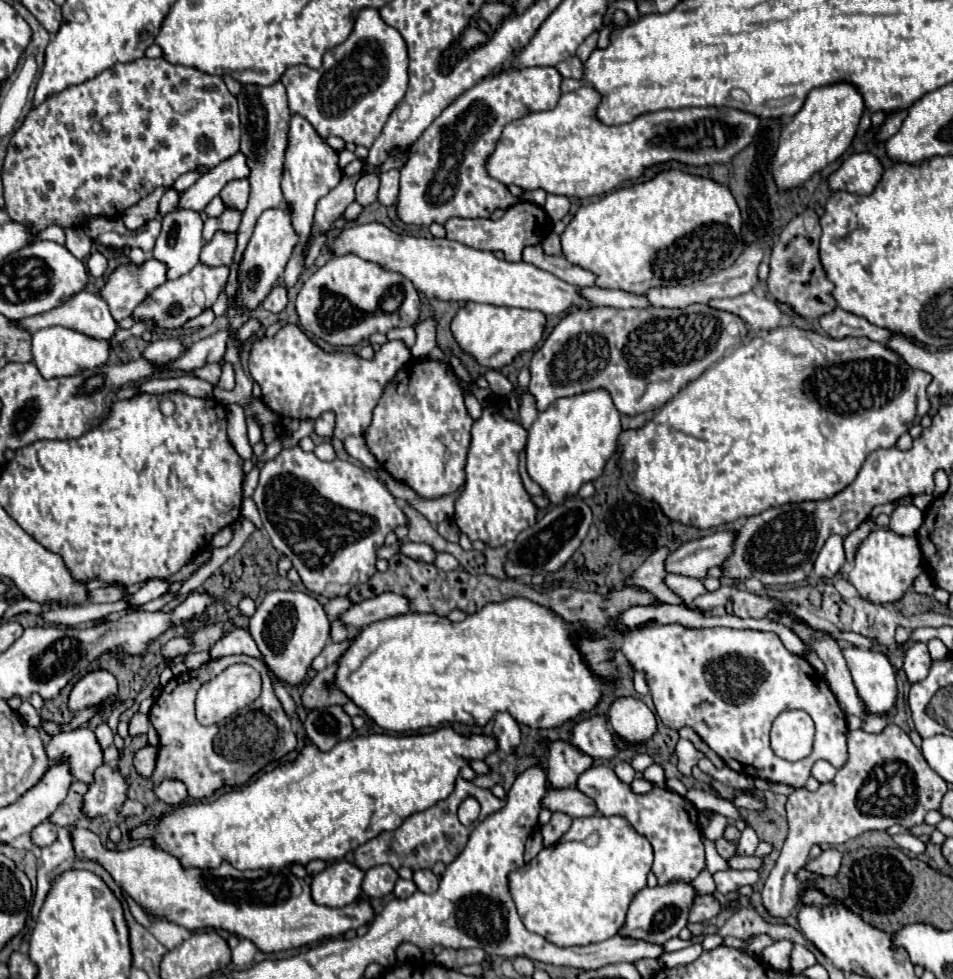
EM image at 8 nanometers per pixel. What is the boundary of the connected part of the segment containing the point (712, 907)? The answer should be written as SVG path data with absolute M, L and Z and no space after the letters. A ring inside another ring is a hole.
M700 896L694 900L692 908L690 908L690 916L688 922L706 922L714 916L718 916L718 912L722 910L722 906L718 904L718 900L714 896Z

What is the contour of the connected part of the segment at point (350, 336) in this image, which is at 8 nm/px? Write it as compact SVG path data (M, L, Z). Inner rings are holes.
M348 254L330 258L326 266L304 282L296 298L296 312L306 332L330 346L342 348L356 346L374 332L386 334L396 326L416 326L420 320L420 298L416 288L412 288L412 282L404 280L404 276ZM326 296L332 296L330 304L324 304ZM350 304L362 312L350 312Z

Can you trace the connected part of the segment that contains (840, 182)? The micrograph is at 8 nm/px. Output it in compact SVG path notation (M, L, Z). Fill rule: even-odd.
M850 154L836 172L828 176L830 190L846 190L852 194L866 196L878 184L884 168L874 154Z

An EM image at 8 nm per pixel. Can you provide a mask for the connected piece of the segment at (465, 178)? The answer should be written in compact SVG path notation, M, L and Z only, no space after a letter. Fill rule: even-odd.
M530 66L530 68L502 68L478 84L474 84L464 96L456 98L430 126L416 144L412 144L410 160L402 168L400 194L398 194L398 216L406 224L430 226L432 222L444 224L446 220L458 218L488 218L496 208L510 208L520 202L518 196L510 194L508 186L490 178L486 162L492 156L496 142L506 124L540 110L552 110L560 98L562 74L554 66Z

